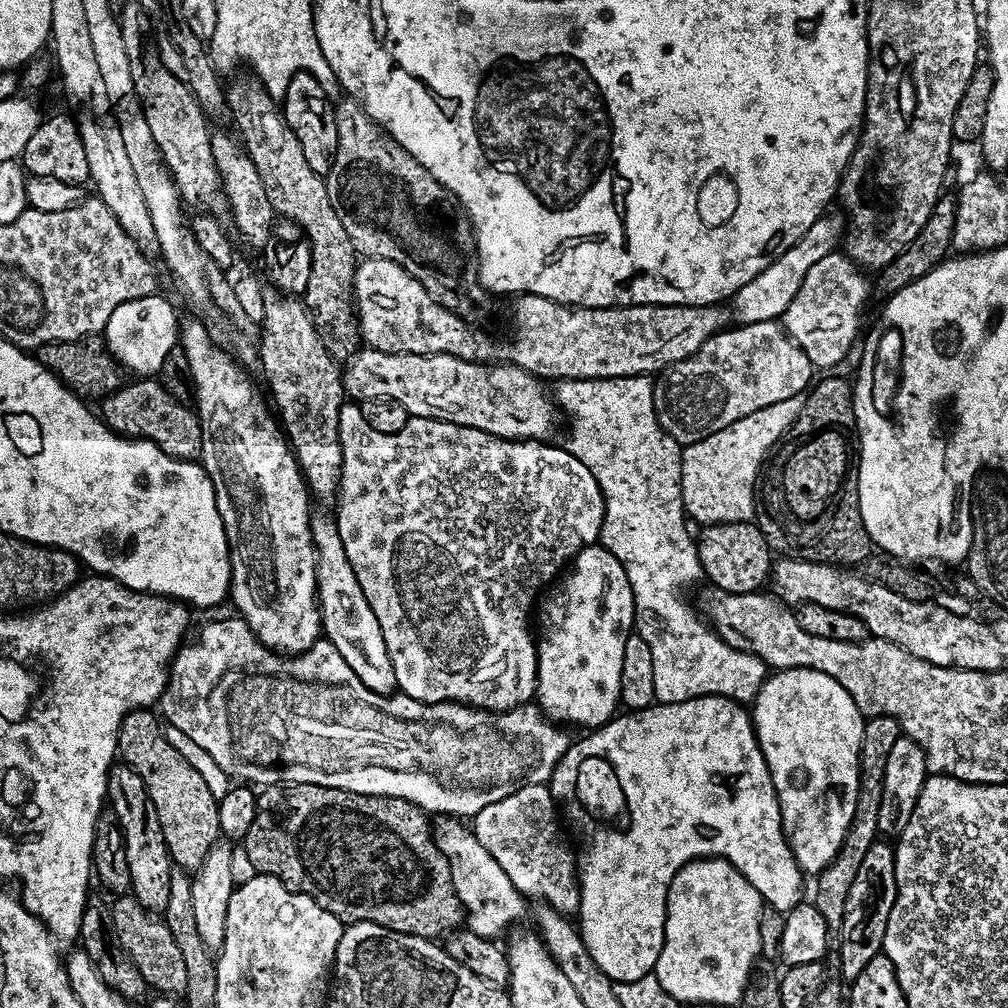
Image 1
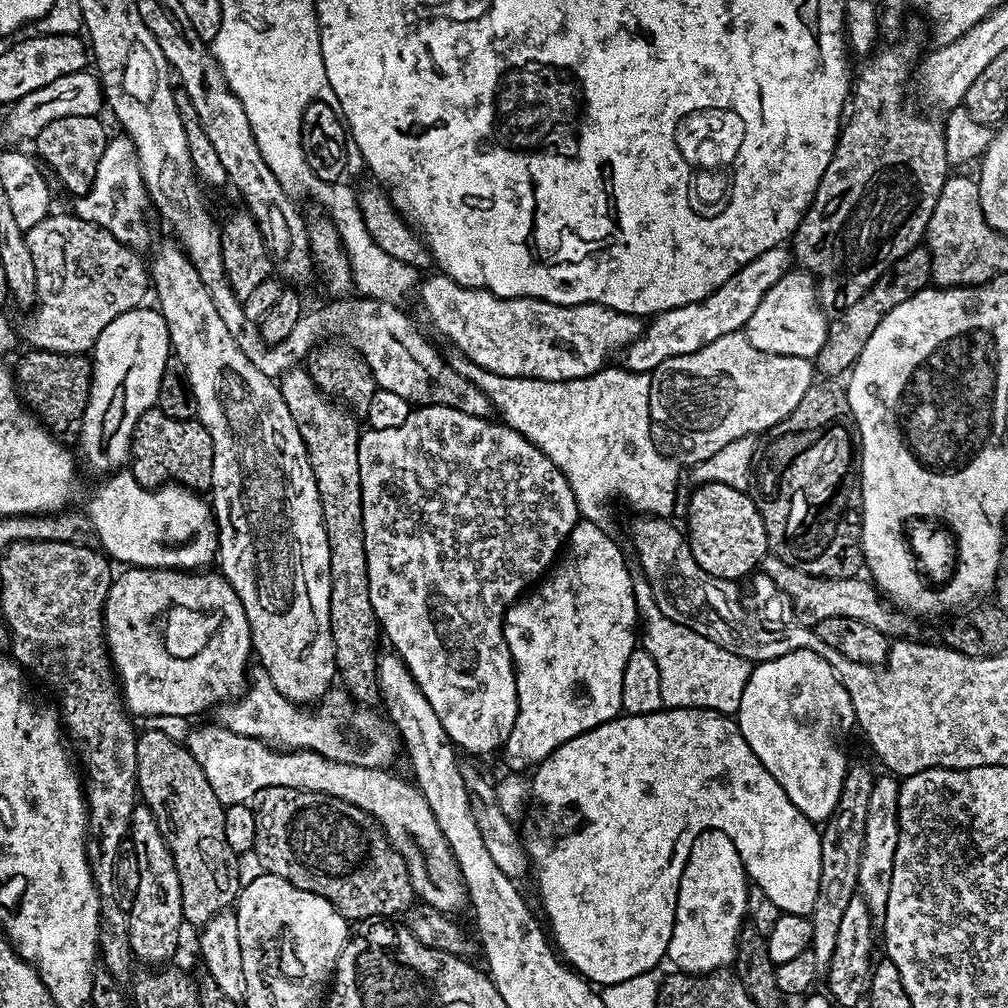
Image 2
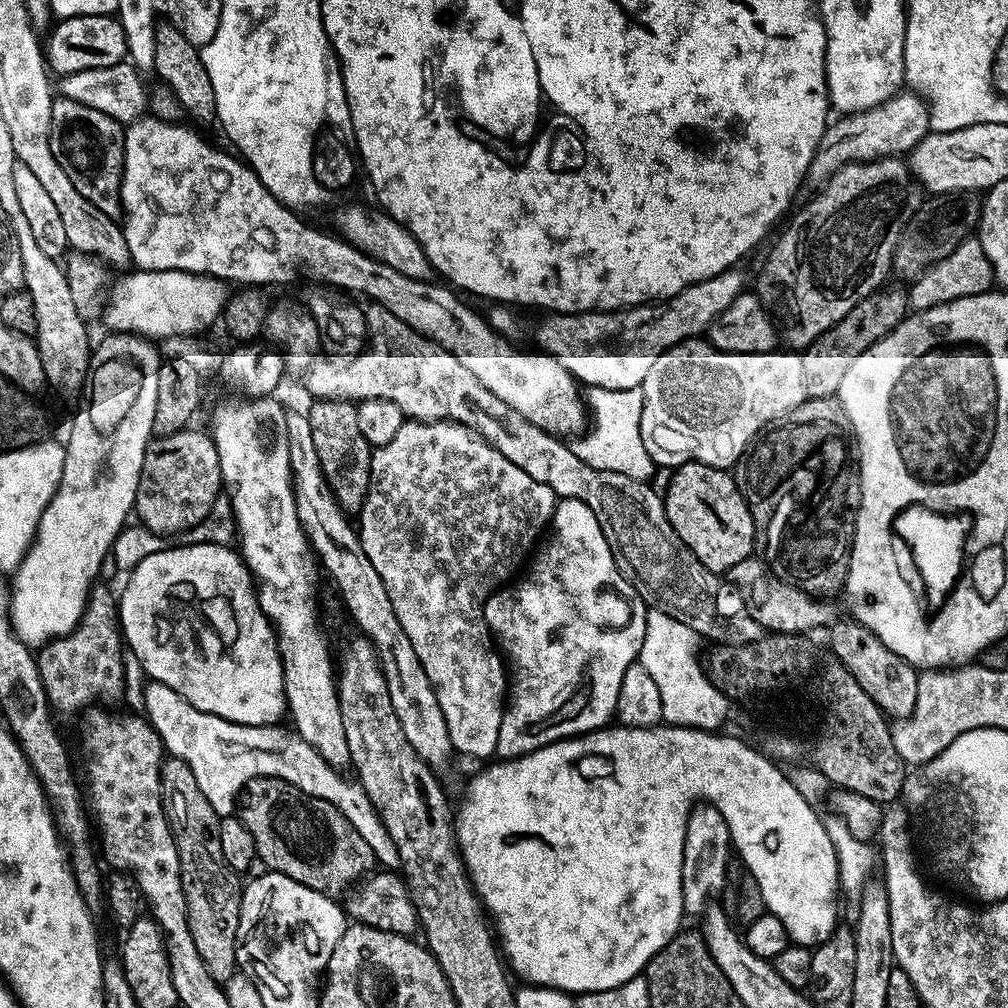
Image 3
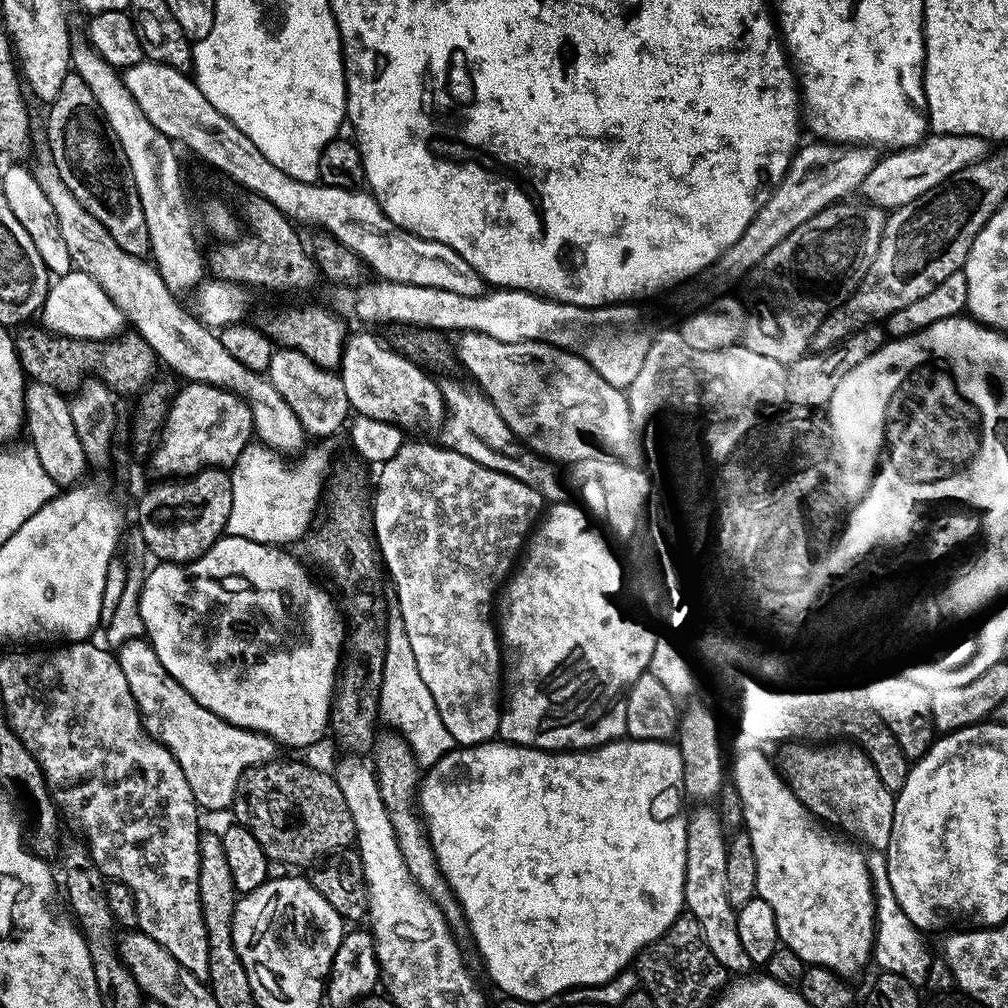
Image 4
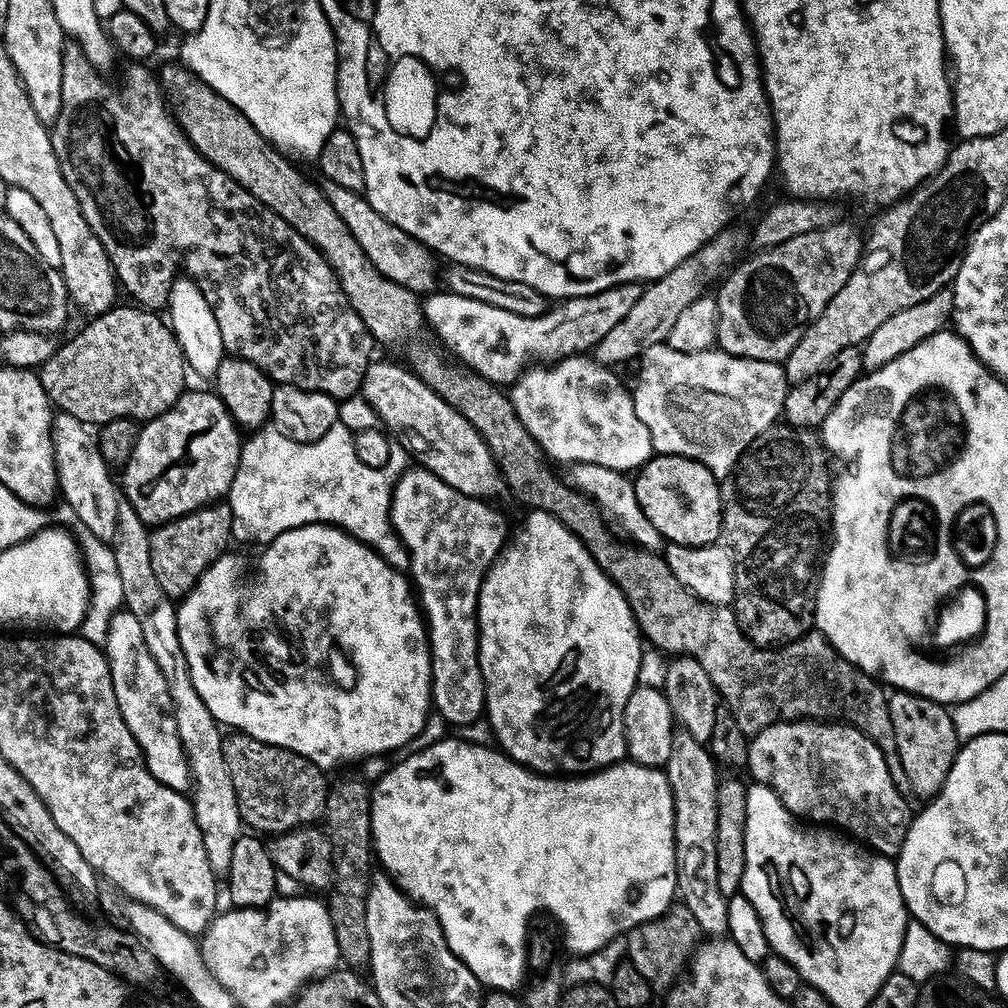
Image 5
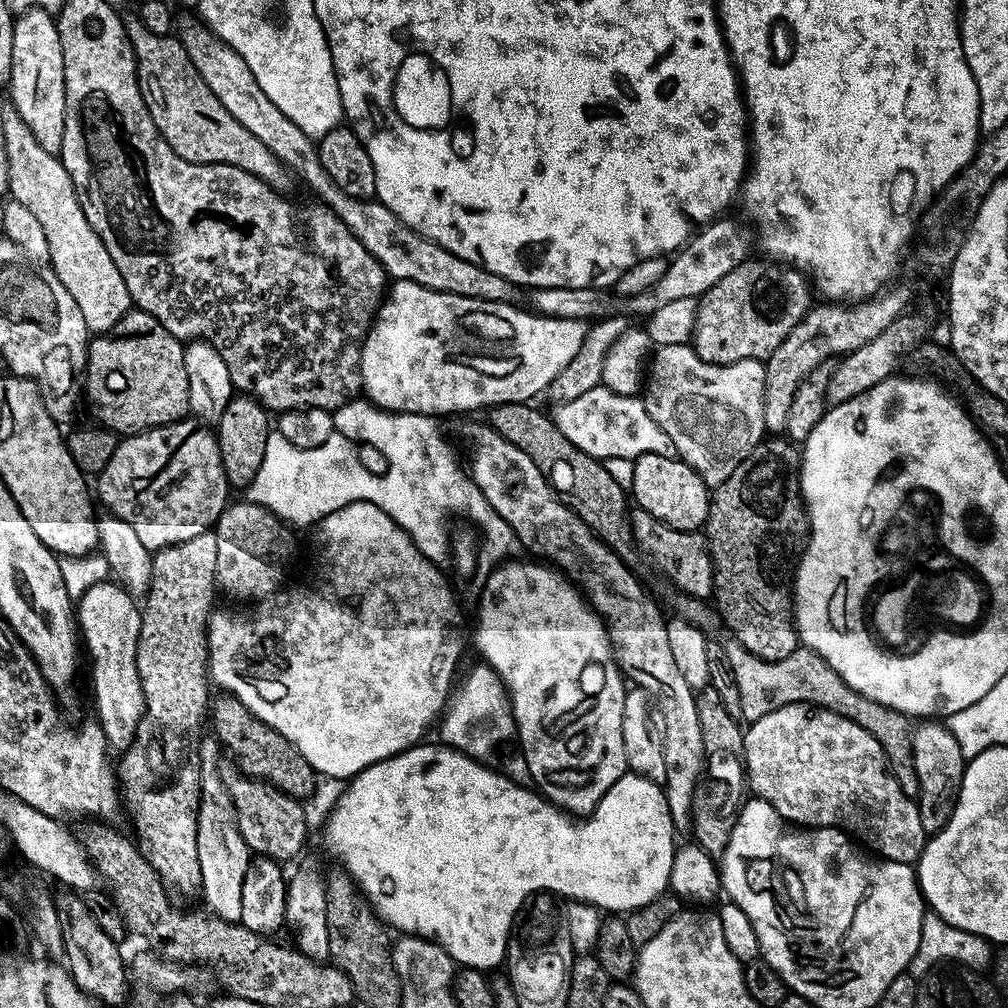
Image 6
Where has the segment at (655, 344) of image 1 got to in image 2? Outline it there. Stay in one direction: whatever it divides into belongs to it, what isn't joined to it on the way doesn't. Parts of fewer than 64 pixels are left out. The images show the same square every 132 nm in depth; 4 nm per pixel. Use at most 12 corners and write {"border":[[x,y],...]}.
{"border":[[435,274],[440,336],[482,370],[600,371],[645,321],[601,304],[506,298]]}

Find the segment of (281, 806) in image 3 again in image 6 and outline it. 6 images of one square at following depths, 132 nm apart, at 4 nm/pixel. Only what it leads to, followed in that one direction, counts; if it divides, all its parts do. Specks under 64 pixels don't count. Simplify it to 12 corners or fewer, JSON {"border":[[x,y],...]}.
{"border":[[231,694],[210,728],[231,763],[287,796],[307,798],[317,773],[278,730]]}

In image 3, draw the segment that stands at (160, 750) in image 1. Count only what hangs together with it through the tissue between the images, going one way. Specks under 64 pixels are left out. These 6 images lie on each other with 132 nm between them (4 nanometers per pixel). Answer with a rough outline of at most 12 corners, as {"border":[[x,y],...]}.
{"border":[[160,765],[190,938],[210,978],[238,971],[242,880],[190,766]]}

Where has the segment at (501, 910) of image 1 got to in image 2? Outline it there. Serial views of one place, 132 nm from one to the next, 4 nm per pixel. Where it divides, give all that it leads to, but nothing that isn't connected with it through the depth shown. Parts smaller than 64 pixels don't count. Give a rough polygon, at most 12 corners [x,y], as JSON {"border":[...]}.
{"border":[[219,722],[188,753],[226,806],[270,786],[358,806],[413,893],[456,914],[462,870],[415,783]]}

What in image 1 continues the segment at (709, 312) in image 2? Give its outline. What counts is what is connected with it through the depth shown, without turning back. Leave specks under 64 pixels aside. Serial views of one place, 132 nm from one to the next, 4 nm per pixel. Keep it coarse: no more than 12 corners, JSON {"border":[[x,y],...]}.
{"border":[[821,216],[731,296],[740,324],[779,321],[798,286],[837,251],[846,224]]}

